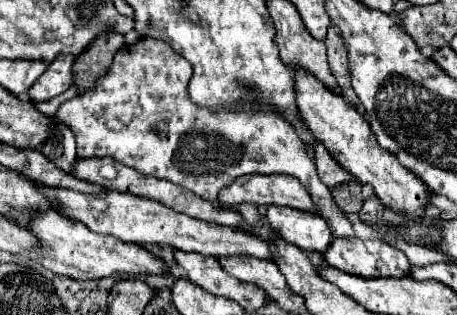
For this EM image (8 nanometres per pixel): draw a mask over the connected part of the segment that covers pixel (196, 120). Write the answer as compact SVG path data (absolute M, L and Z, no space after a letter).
M140 39L134 45L124 45L116 53L108 73L102 79L98 79L94 91L84 93L82 97L76 95L70 101L62 103L54 117L72 129L76 137L78 157L112 157L114 161L130 165L140 173L162 177L166 181L182 185L212 203L216 203L218 191L224 185L230 185L240 175L294 175L308 189L312 203L316 207L314 213L330 225L334 237L354 237L350 219L338 209L330 189L318 179L312 157L300 141L296 129L288 121L284 121L284 117L278 117L278 113L270 113L270 109L266 109L266 113L250 113L250 109L246 109L246 113L210 113L208 109L198 109L186 97L190 77L192 65L174 49L170 49L170 45L158 39Z

